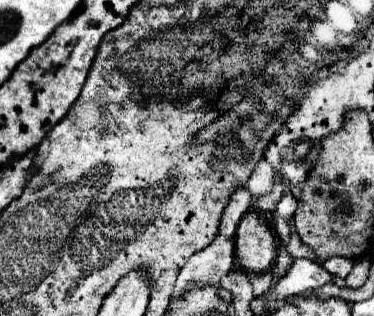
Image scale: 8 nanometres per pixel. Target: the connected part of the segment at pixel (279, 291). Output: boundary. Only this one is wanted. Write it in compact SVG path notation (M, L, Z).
M298 258L294 260L290 272L278 280L274 288L274 296L278 300L284 300L288 294L304 294L306 290L316 290L330 282L332 282L332 274L326 272L320 264L308 258Z

